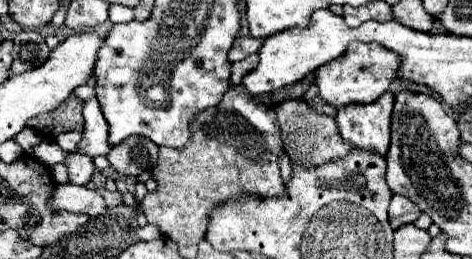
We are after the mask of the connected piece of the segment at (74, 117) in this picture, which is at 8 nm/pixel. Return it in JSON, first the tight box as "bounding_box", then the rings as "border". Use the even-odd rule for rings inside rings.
{"bounding_box":[28,95,82,139],"border":[[[72,95],[68,97],[68,101],[64,101],[64,105],[60,105],[52,113],[30,119],[28,127],[34,127],[46,139],[54,139],[56,135],[66,131],[82,131],[82,101],[76,101],[76,95]]]}

